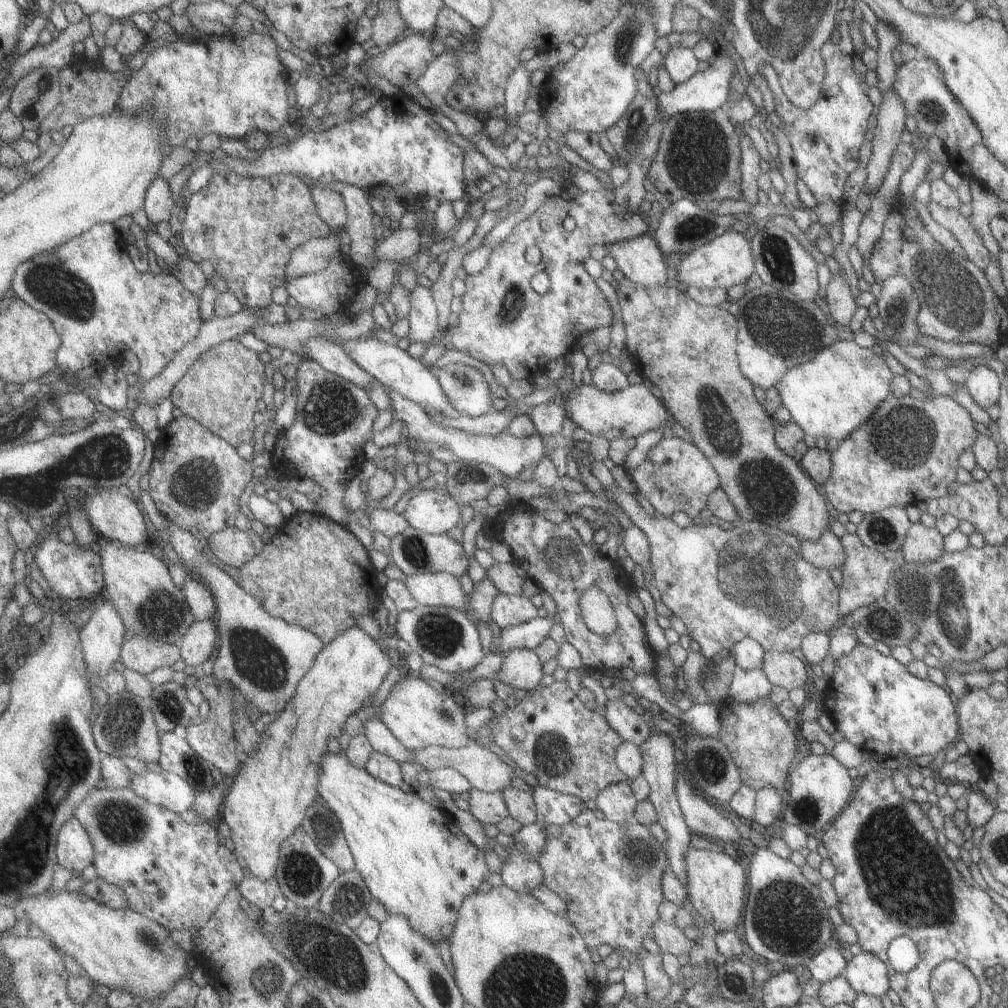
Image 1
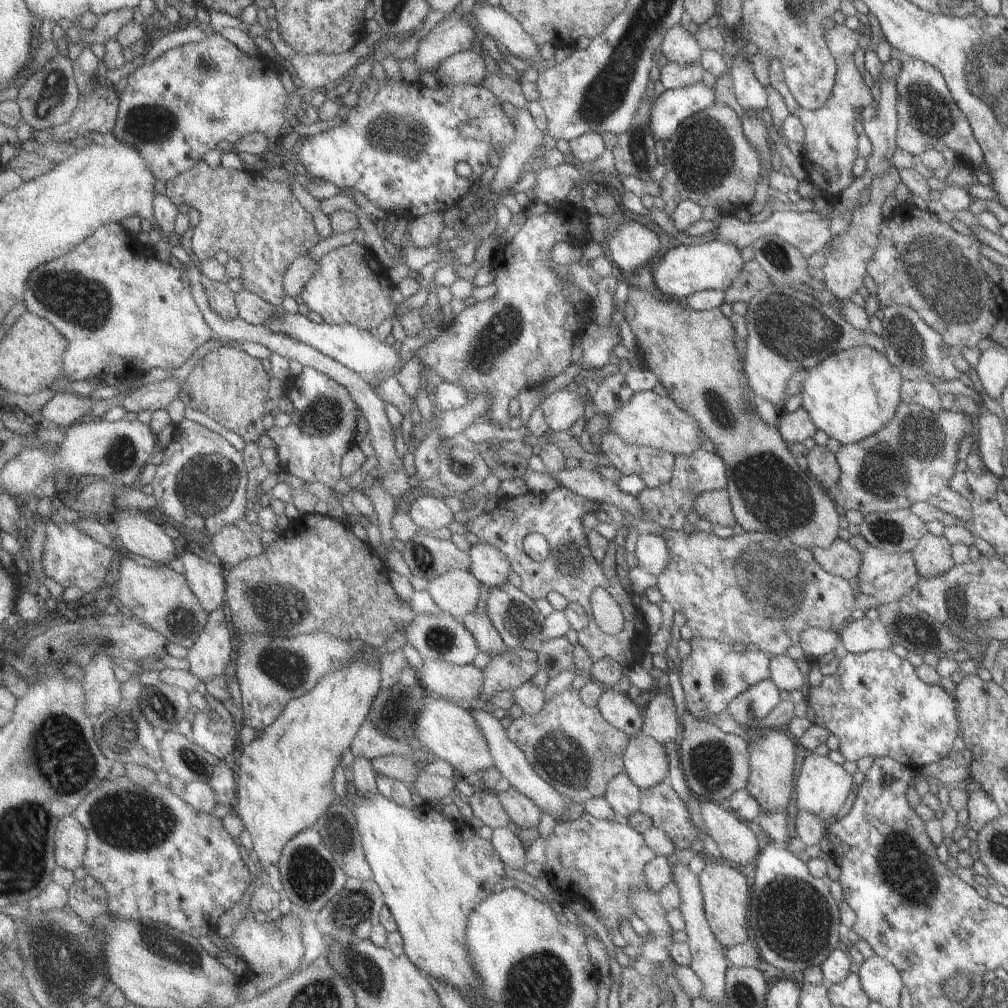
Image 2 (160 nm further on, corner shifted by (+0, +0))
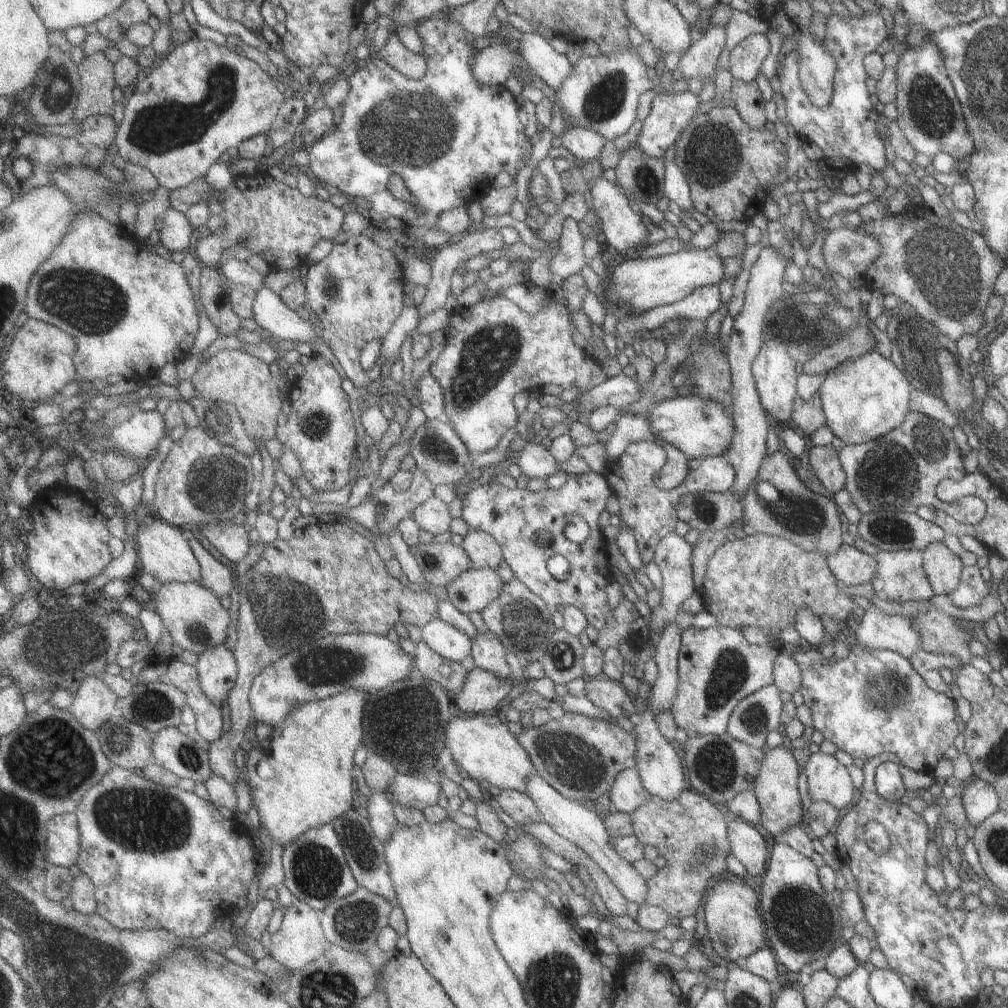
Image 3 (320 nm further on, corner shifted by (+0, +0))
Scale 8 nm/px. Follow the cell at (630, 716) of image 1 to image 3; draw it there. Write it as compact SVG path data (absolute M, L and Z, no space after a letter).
M597 676L585 679L584 697L598 709L604 710L611 718L620 719L634 714L630 694L619 681Z

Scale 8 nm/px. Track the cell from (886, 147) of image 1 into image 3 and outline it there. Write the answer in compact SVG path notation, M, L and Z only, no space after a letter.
M843 226L827 231L823 238L822 253L825 266L851 282L852 290L863 285L863 271L875 260L879 243L875 237Z

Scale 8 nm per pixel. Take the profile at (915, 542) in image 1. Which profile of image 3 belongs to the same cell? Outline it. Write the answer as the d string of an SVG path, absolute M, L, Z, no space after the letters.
M941 541L929 543L920 551L922 569L933 594L947 596L958 585L963 563Z

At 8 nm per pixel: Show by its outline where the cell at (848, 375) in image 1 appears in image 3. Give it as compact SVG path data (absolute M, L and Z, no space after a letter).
M873 350L860 357L845 359L829 369L816 391L824 414L824 424L845 445L856 445L882 437L899 426L909 412L911 389L891 359Z

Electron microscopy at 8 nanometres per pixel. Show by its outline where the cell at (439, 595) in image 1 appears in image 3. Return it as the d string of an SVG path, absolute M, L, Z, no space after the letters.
M469 569L445 588L449 600L461 611L482 612L502 589L495 569Z

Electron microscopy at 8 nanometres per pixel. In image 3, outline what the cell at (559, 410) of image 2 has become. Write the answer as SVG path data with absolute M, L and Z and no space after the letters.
M623 373L607 378L604 383L594 386L569 404L553 395L541 393L538 403L541 407L557 407L574 420L578 414L585 414L601 405L611 405L620 410L639 398L640 384Z

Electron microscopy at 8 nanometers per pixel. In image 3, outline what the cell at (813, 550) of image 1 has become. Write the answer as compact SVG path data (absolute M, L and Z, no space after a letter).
M842 543L837 552L826 554L824 559L835 580L845 585L870 582L871 577L875 574L874 558L858 551L853 545Z

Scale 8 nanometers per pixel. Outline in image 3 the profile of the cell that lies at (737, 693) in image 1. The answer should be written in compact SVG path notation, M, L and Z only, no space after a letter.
M767 685L740 700L729 715L726 729L728 737L752 747L764 746L765 737L781 724L782 702L775 686Z

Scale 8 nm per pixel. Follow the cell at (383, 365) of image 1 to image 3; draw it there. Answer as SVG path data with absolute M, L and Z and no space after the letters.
M267 287L256 292L254 300L254 320L262 332L270 332L281 340L292 340L299 344L324 341L317 336L311 320L303 320L296 311L283 302L280 294Z

